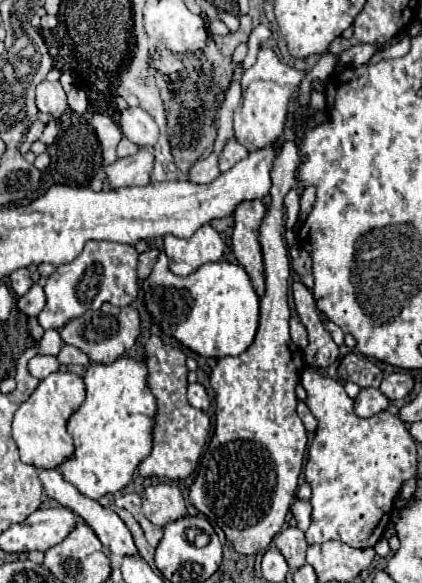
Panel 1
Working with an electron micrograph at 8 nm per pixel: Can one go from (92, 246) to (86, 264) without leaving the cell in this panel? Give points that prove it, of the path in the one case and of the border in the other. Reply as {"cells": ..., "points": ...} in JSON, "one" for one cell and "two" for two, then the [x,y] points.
{"cells":"one","points":[[87,254]]}

